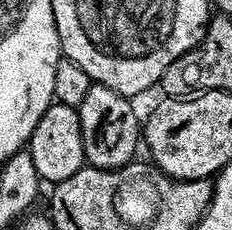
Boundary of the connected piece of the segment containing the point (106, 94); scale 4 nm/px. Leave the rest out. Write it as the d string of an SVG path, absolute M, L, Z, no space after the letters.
M92 84L85 100L77 107L79 119L81 120L81 140L83 141L83 156L90 165L102 170L117 170L127 165L136 157L135 149L141 146L141 118L135 115L132 99L126 98L124 94L113 92L113 88Z

